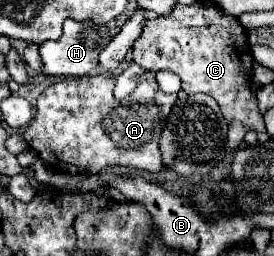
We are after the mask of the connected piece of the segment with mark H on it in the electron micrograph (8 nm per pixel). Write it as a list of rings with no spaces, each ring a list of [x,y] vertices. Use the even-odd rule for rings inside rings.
[[[67,19],[63,23],[63,35],[59,41],[45,41],[39,47],[43,57],[43,73],[45,75],[59,75],[59,77],[83,77],[97,67],[99,53],[109,43],[109,29],[105,25],[97,25],[93,21],[73,21]]]

